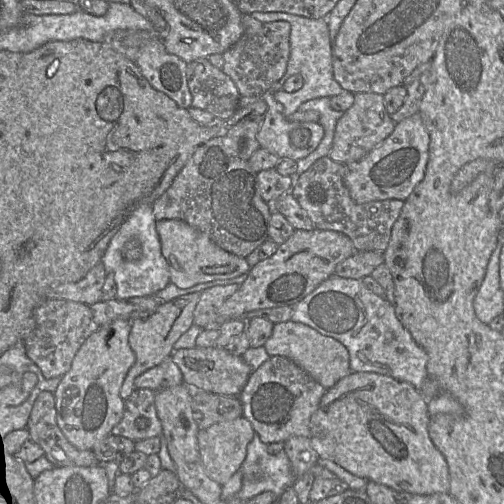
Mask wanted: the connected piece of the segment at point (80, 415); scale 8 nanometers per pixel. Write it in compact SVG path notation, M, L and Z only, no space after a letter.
M115 320L99 327L80 347L70 369L63 375L53 393L57 425L65 438L80 450L92 450L98 441L111 434L112 428L122 419L124 400L120 396L120 389L136 357L129 345L131 329L131 321L127 320Z

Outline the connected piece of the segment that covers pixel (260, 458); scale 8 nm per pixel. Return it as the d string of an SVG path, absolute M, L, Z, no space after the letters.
M257 433L247 446L246 458L240 468L242 472L242 486L237 497L241 501L248 501L262 492L271 492L277 499L292 487L296 478L292 474L290 461L284 450L276 455L271 455L267 451L268 444L263 443Z

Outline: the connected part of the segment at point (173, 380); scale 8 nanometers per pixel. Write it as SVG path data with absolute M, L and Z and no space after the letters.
M171 356L137 376L134 381L136 388L148 388L153 391L164 390L181 384L183 384L182 373Z

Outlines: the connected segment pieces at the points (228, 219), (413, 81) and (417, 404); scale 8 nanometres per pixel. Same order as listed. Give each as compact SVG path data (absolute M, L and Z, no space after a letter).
M224 135L196 148L169 188L152 205L156 220L178 219L209 238L225 251L246 258L269 238L272 204L263 200L257 173L247 160L235 155Z
M431 61L417 66L403 81L407 89L407 96L403 105L390 117L394 123L418 114L422 98L429 82L432 69Z
M350 372L340 379L333 387L326 390L320 400L318 409L310 417L310 445L317 452L320 459L335 462L348 472L366 481L373 481L391 489L411 494L430 495L434 493L449 493L449 468L444 456L434 446L428 432L430 415L425 398L410 383L398 381L390 376L374 372Z

